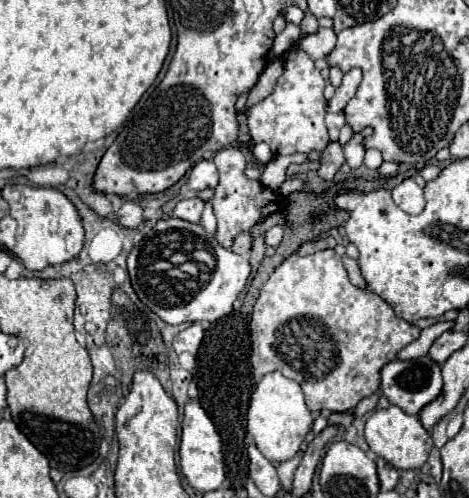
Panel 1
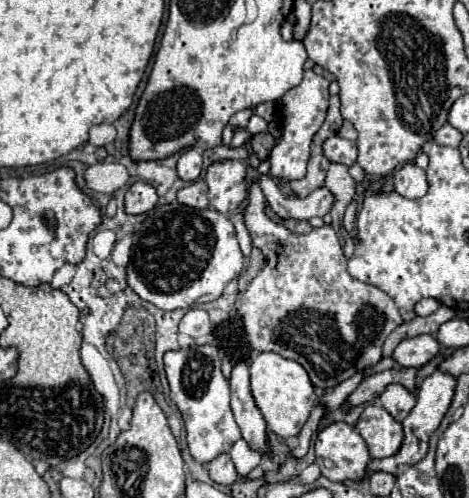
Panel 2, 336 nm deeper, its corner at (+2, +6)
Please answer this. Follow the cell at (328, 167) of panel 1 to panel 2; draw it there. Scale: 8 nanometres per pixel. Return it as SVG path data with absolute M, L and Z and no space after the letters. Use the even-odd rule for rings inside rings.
M332 162L330 164L330 170L326 174L326 182L324 186L332 192L334 196L334 204L332 204L332 228L336 230L338 238L340 238L340 244L342 244L342 250L344 250L344 256L346 258L352 258L352 252L354 252L354 244L352 244L352 236L348 236L342 228L342 216L344 216L344 210L346 206L352 202L354 198L354 186L356 182L352 180L352 176L348 174L348 168L342 166L342 164L336 164Z

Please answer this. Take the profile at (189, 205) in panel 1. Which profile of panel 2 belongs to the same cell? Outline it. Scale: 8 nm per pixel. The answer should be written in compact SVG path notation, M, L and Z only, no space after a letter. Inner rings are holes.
M196 180L178 190L178 202L190 208L206 208L208 206L208 186L204 180Z

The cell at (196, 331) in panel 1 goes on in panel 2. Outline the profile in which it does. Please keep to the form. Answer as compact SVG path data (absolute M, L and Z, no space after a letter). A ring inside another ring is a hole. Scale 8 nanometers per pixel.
M192 308L186 312L186 316L182 318L180 326L178 326L178 332L182 334L188 334L192 338L198 338L198 336L206 336L210 334L212 330L212 324L208 320L208 314L202 310L202 308Z

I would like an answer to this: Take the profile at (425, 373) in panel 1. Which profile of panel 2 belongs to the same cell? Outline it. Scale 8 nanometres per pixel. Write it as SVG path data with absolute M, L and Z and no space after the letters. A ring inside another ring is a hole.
M396 382L386 386L386 390L380 394L380 402L398 422L402 422L408 416L408 412L414 408L416 394L412 394L408 388Z

